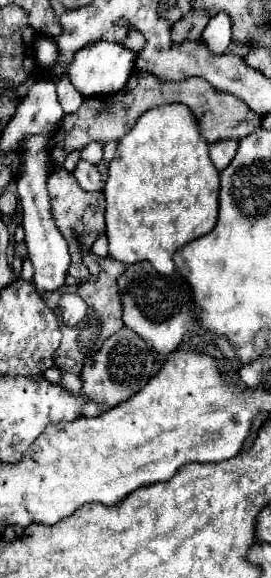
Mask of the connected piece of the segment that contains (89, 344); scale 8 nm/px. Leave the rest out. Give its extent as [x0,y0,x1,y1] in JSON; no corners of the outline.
[43,249,125,373]

